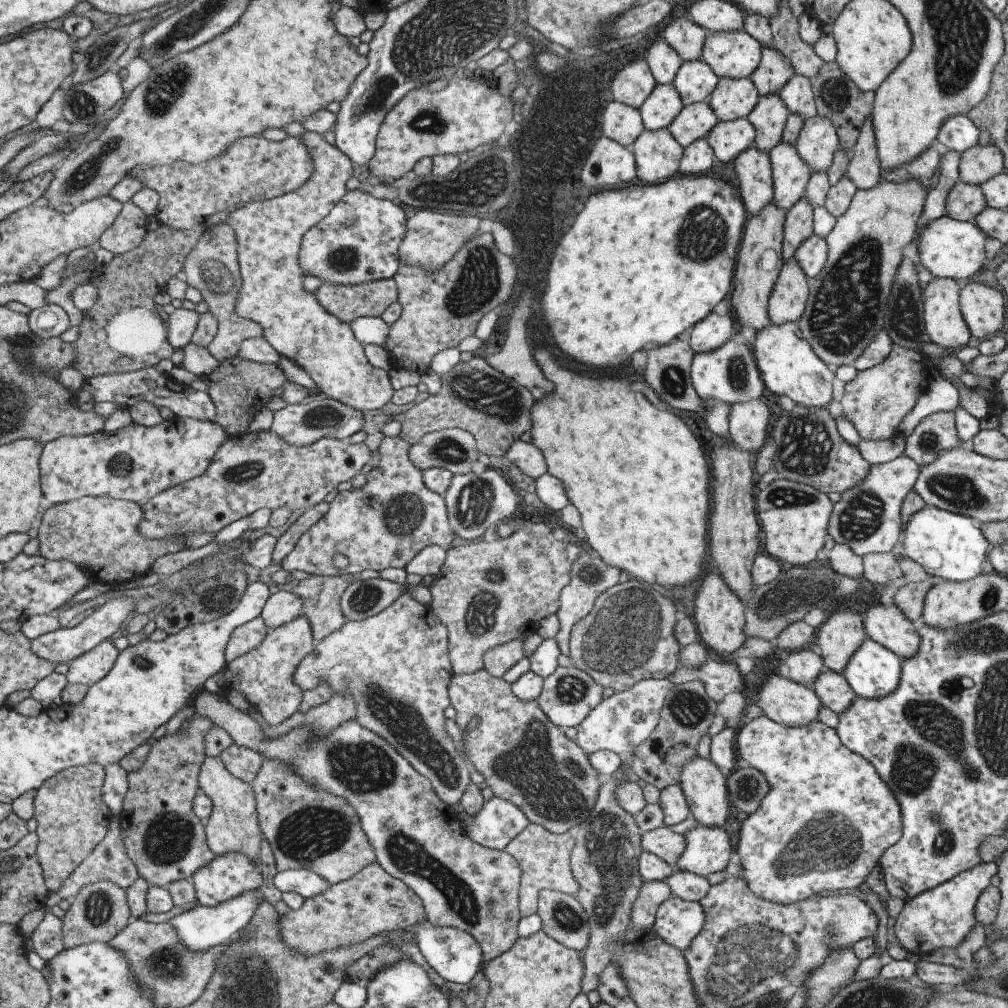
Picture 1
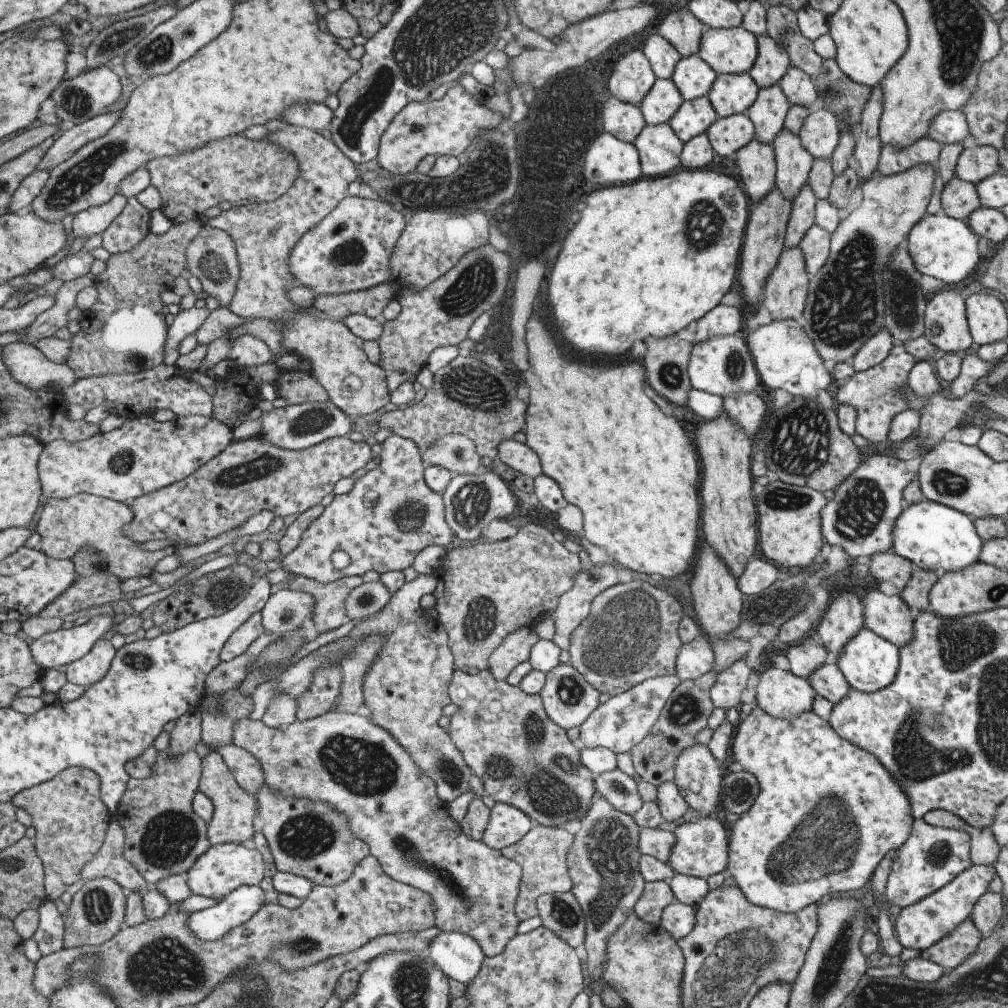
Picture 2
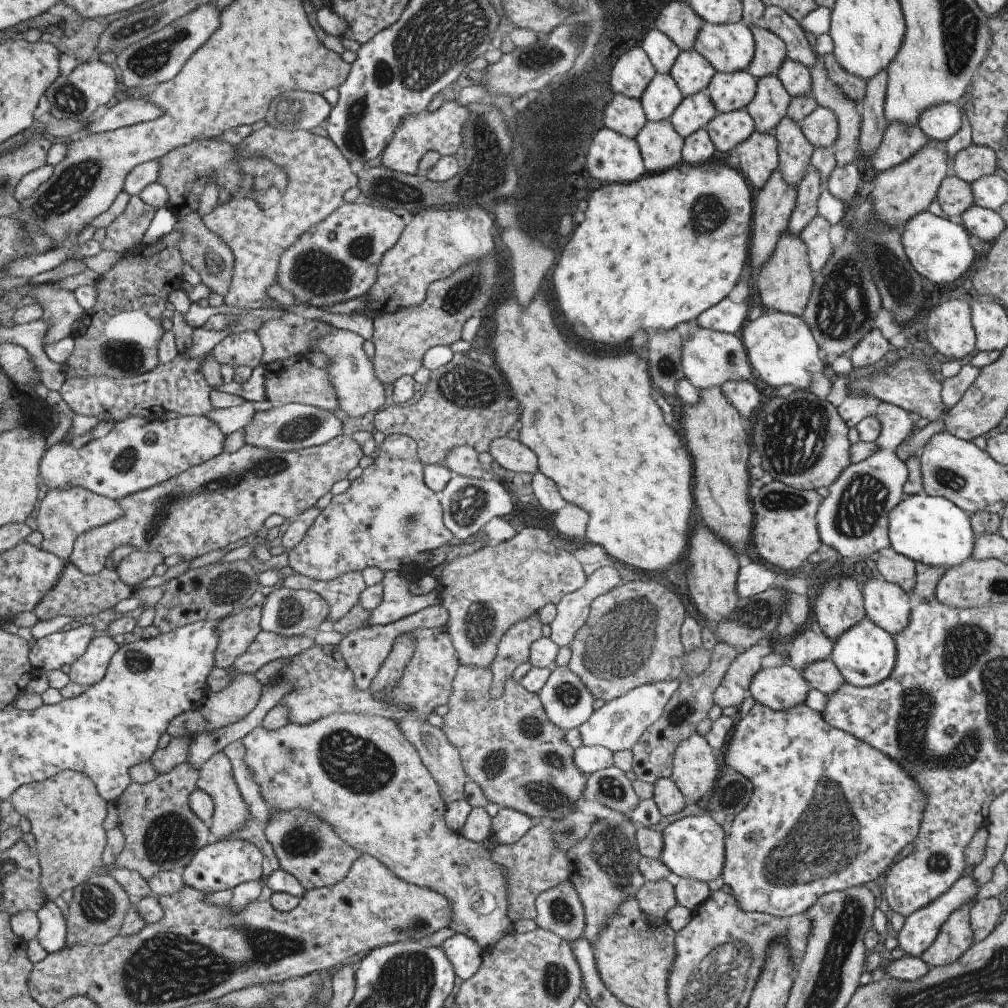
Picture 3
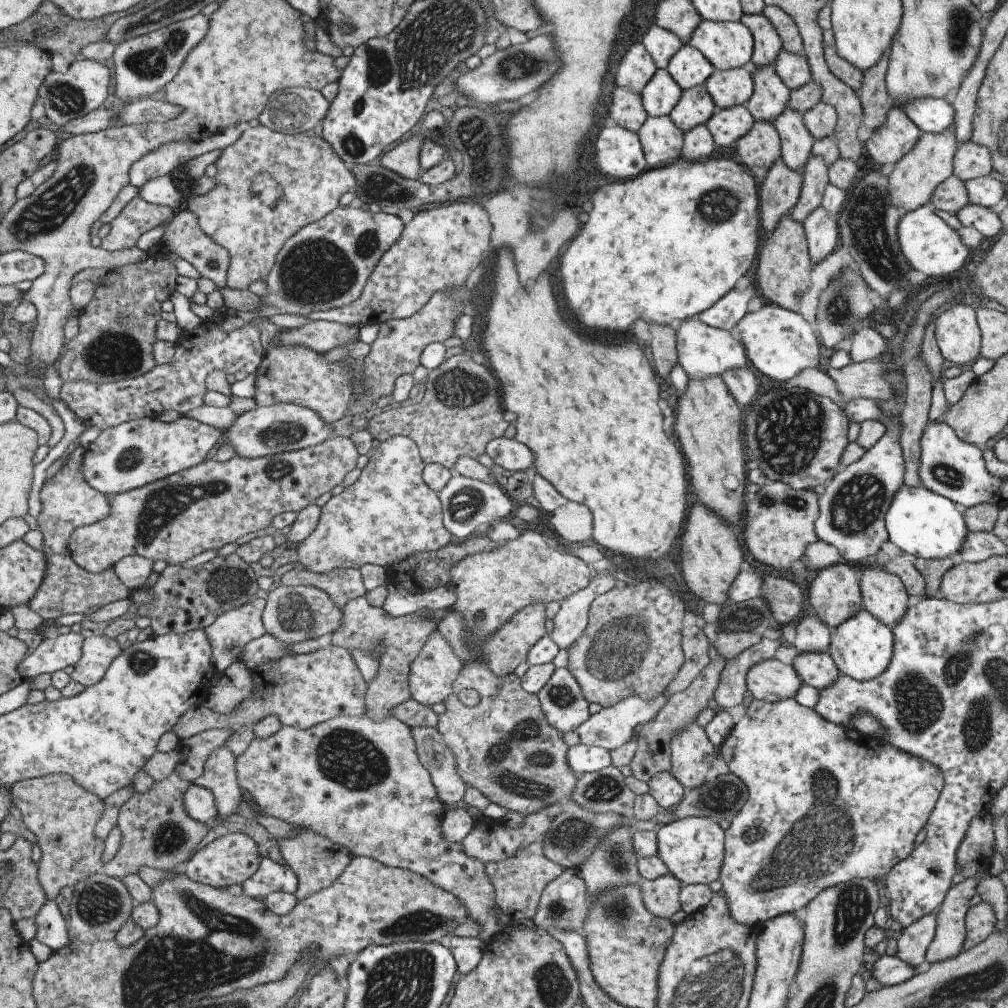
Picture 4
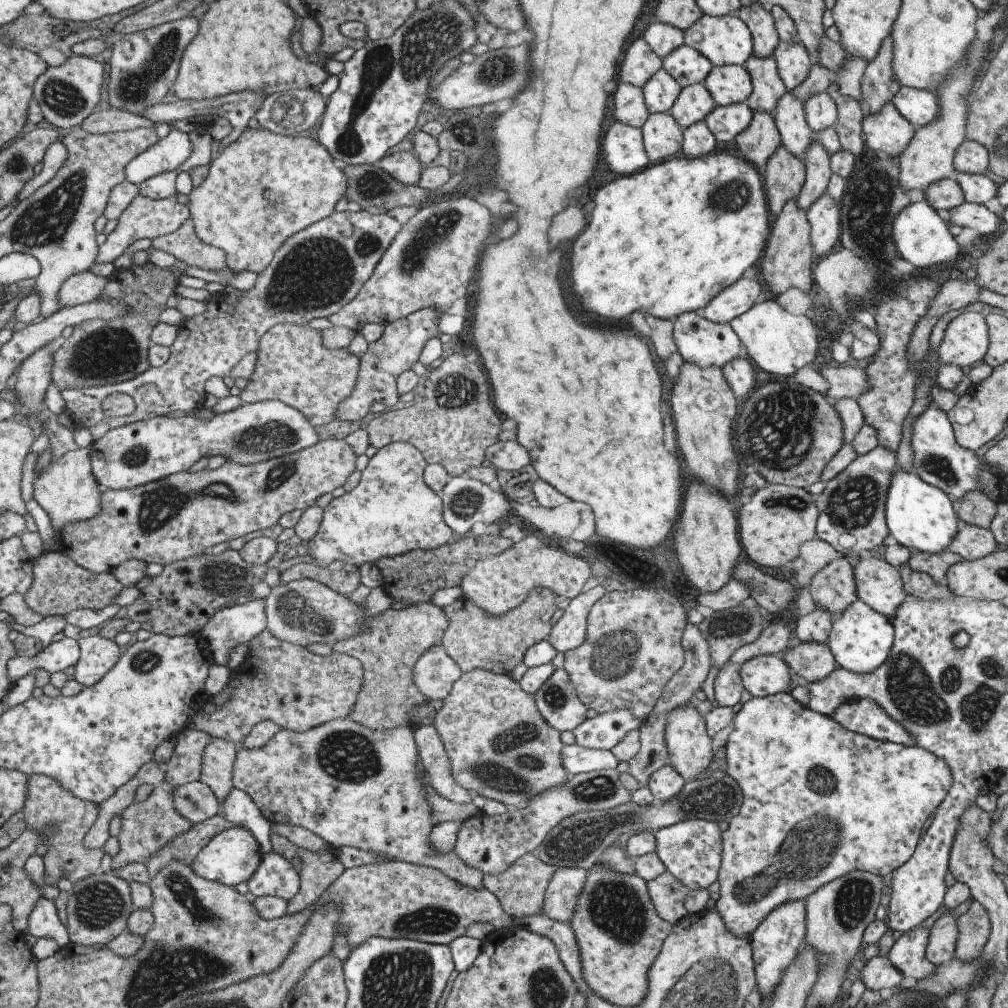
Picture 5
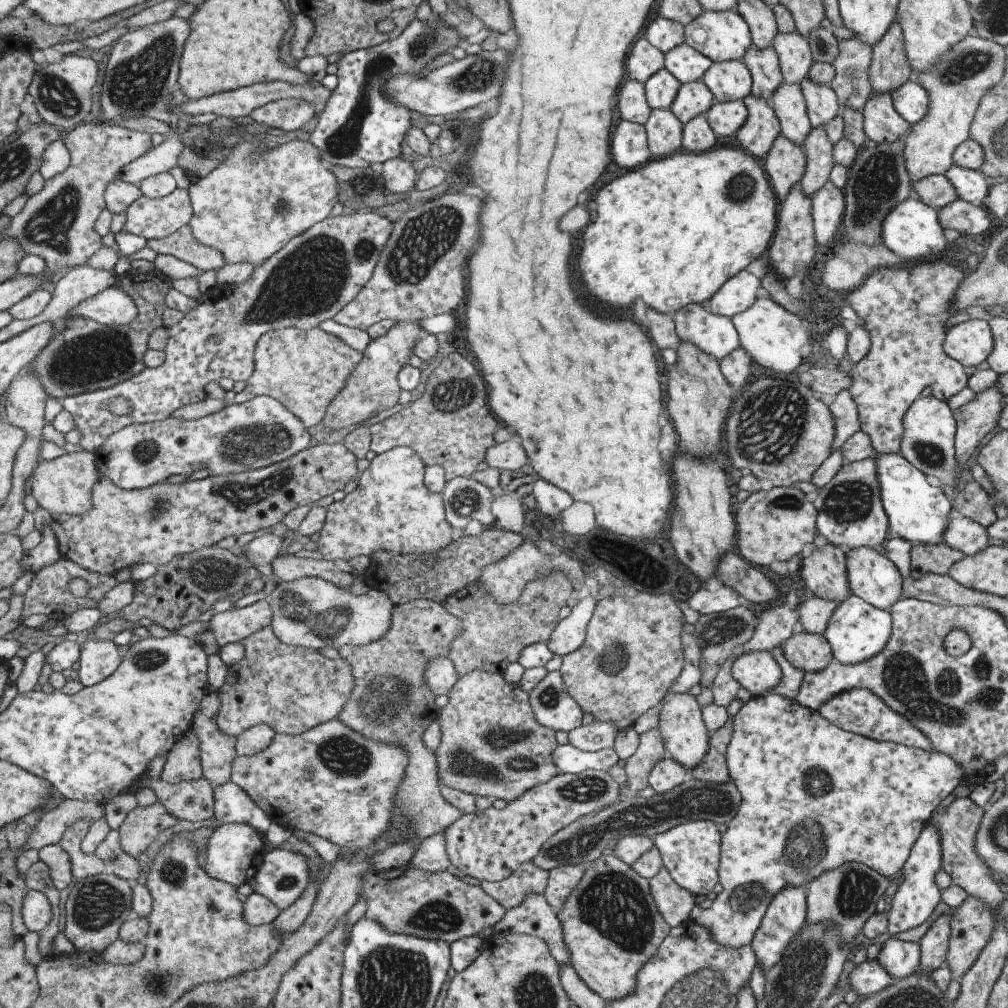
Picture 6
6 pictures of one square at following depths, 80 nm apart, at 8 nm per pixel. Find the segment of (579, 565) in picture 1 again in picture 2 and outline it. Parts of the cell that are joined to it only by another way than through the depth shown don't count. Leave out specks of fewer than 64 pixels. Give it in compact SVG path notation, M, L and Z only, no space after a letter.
M611 565L591 566L576 574L573 586L559 596L552 613L554 626L552 641L557 648L568 651L570 634L589 614L592 600L600 592L617 583L619 583L617 570Z

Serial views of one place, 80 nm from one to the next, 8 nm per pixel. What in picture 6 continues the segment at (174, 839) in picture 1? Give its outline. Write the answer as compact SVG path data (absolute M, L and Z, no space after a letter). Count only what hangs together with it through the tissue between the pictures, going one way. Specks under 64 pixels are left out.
M157 798L147 808L138 805L127 815L120 826L121 849L135 857L145 852L147 846L177 820Z

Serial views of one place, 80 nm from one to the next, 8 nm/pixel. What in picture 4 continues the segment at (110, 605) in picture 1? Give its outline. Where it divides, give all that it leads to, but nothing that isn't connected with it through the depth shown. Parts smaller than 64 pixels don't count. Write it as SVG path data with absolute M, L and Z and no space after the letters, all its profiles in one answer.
M70 632L40 640L36 649L21 662L19 672L30 680L37 674L71 670L81 660L83 636Z

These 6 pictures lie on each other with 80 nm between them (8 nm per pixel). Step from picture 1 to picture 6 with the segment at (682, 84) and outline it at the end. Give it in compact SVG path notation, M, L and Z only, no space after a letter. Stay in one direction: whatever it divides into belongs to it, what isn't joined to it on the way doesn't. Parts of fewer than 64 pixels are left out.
M685 42L664 54L664 67L681 85L699 80L711 65L709 58Z

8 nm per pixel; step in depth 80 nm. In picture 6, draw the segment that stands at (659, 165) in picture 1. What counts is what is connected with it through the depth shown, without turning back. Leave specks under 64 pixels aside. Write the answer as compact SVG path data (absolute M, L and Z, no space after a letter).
M650 109L644 129L653 158L666 157L682 150L682 125L670 109Z

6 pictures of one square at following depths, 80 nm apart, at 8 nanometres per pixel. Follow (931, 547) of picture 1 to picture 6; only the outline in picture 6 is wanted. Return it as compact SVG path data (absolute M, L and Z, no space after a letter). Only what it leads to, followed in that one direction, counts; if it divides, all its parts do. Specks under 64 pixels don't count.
M875 453L874 467L882 509L888 528L911 544L941 544L948 512L952 508L949 494L939 484L933 483L922 472L903 458L900 453Z

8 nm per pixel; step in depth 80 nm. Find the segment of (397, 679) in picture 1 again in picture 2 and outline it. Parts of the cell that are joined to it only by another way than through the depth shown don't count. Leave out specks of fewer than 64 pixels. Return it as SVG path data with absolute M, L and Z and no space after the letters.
M416 574L415 578L407 579L375 617L360 622L336 642L311 651L299 662L289 666L274 682L261 683L253 693L256 704L248 710L250 718L261 721L278 693L295 698L301 696L303 690L312 685L313 674L321 665L341 666L359 641L369 640L369 635L379 635L384 645L361 684L366 715L396 738L396 743L409 753L416 765L434 782L436 795L444 803L448 804L463 794L470 788L472 772L445 731L436 724L441 708L450 702L447 690L455 669L453 657L445 629L435 620L423 618L424 610L420 606L420 598L431 595L437 583L433 574Z

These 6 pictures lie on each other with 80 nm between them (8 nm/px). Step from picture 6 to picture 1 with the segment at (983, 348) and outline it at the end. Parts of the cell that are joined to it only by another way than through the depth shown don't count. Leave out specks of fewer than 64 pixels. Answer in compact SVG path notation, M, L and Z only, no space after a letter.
M936 279L923 290L924 329L931 343L955 352L971 344L971 333L963 320L959 293L961 283Z

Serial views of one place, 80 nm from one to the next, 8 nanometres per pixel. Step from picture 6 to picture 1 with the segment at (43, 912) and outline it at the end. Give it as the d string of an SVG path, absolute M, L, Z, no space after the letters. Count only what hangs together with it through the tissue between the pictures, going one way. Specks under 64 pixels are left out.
M46 906L45 918L31 936L33 950L46 962L51 961L66 949L64 921L59 916L55 916L49 908Z

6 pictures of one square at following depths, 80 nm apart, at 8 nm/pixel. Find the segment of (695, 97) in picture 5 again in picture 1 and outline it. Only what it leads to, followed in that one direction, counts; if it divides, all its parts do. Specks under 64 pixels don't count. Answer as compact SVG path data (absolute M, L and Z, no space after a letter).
M699 101L682 105L667 127L671 136L683 148L694 140L705 138L717 121L707 101Z

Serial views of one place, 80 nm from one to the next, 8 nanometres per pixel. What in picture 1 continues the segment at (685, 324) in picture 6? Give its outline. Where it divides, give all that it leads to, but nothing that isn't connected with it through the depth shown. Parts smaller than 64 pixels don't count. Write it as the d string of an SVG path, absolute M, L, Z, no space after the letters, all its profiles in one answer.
M731 338L713 350L693 354L689 371L699 398L715 398L730 406L731 403L757 399L763 392L764 384L748 344L737 344Z

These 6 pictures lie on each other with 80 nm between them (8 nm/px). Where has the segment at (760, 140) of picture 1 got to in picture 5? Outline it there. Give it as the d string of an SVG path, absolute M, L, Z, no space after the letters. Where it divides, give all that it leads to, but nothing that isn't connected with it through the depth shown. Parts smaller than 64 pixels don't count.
M753 54L743 67L750 76L752 91L745 103L753 111L767 111L771 114L777 99L787 91L779 78L776 62L772 56L759 58Z

